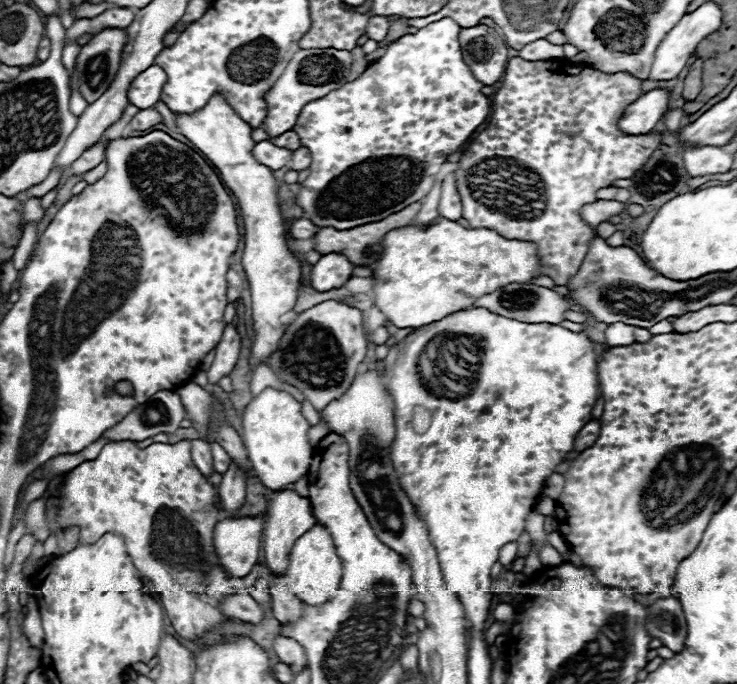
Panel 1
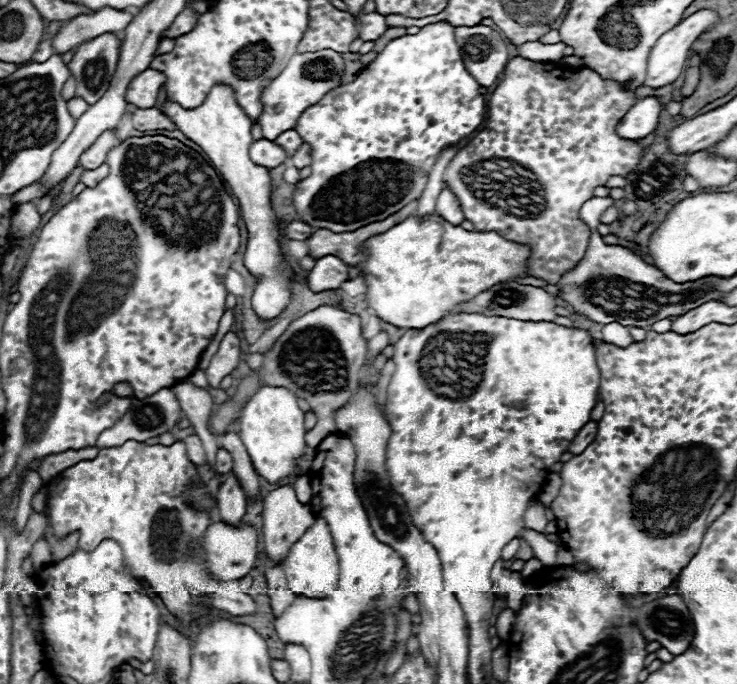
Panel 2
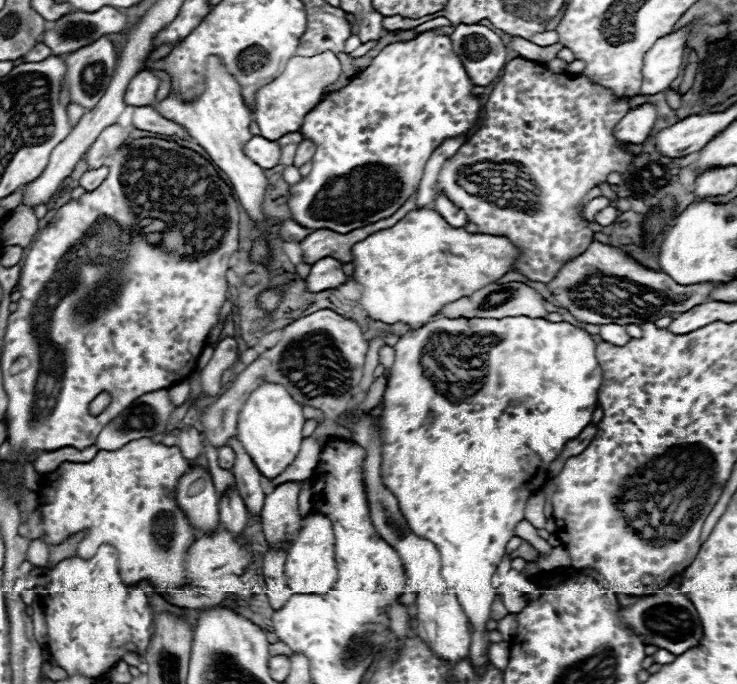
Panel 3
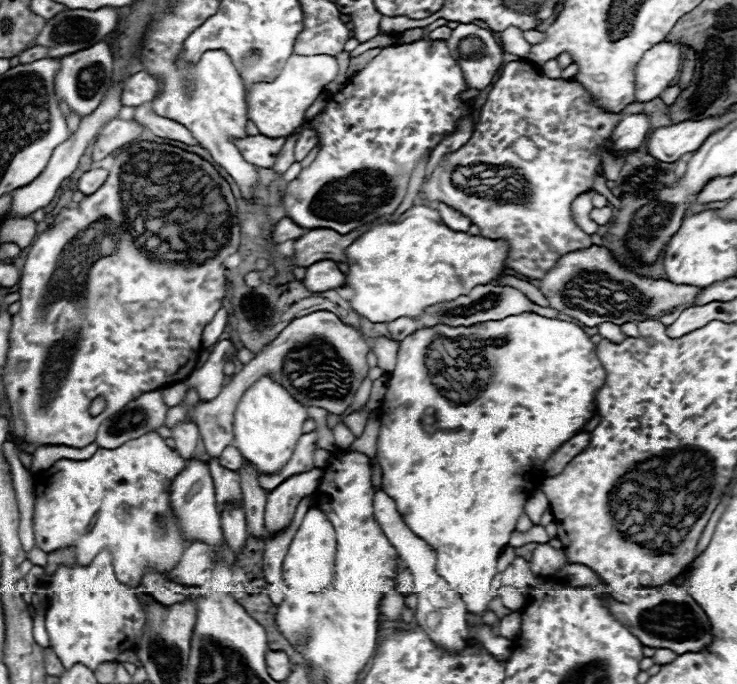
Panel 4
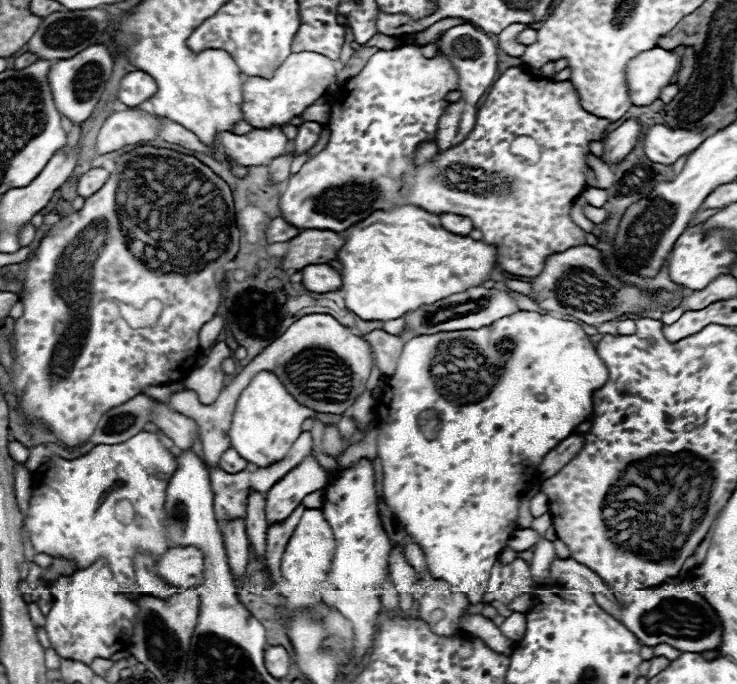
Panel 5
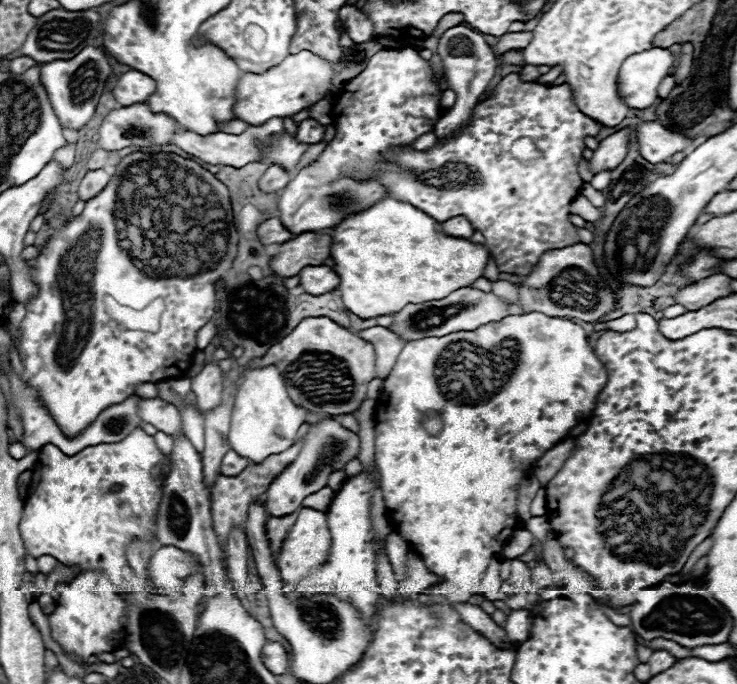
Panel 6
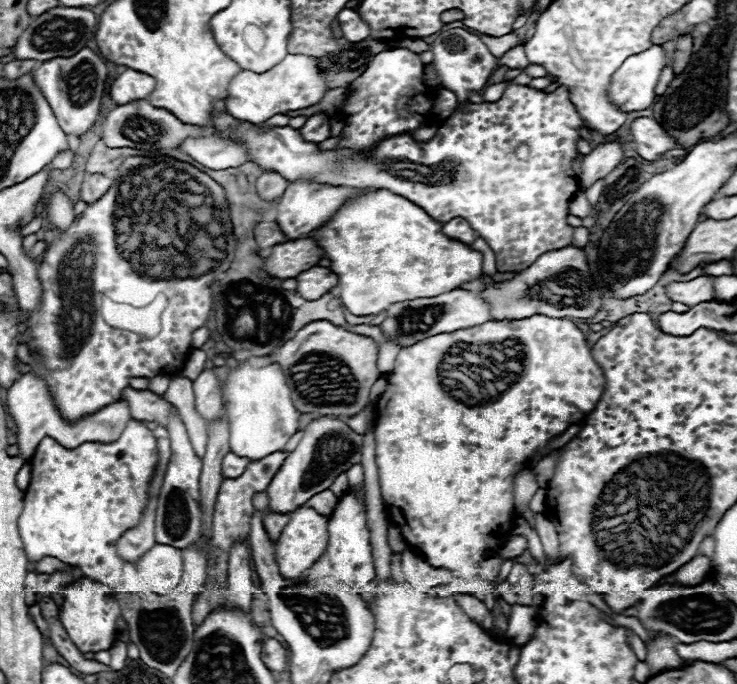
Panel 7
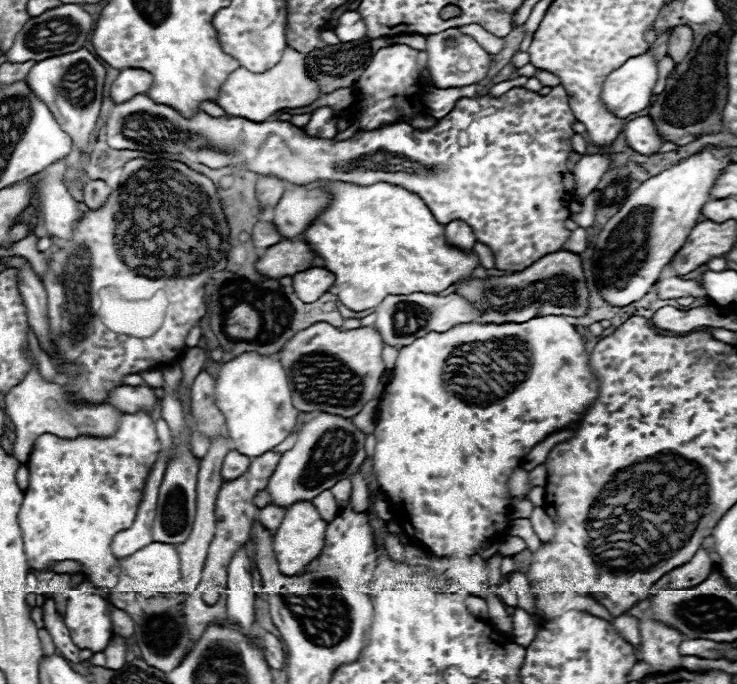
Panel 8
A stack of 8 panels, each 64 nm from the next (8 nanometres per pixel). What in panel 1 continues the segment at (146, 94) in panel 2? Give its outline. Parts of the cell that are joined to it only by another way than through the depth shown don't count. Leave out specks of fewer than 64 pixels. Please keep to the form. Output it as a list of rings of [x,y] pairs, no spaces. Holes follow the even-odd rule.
[[[156,64],[140,72],[140,76],[136,76],[136,80],[132,80],[128,88],[128,102],[138,106],[140,110],[152,108],[160,100],[162,86],[166,84],[166,80],[166,72]]]

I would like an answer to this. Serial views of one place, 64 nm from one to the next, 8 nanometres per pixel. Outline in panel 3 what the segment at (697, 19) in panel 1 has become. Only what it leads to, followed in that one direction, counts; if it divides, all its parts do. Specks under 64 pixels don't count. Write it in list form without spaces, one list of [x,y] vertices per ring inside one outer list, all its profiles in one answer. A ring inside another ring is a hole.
[[[688,30],[672,32],[660,38],[646,54],[642,68],[640,94],[658,94],[670,88],[670,82],[680,74],[686,50]]]

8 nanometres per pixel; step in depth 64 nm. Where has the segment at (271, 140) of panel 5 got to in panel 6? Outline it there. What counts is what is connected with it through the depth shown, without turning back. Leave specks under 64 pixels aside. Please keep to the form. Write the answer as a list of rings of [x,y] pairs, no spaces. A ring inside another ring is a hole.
[[[272,118],[268,122],[264,122],[262,126],[248,126],[248,130],[244,134],[224,134],[224,132],[216,132],[212,136],[200,136],[196,132],[180,132],[174,136],[174,144],[178,148],[182,148],[184,152],[192,154],[194,158],[202,160],[202,162],[208,162],[212,166],[234,166],[234,168],[242,168],[246,166],[248,162],[260,162],[262,158],[262,148],[260,148],[260,142],[264,142],[268,136],[272,134],[280,134],[284,130],[284,118]]]

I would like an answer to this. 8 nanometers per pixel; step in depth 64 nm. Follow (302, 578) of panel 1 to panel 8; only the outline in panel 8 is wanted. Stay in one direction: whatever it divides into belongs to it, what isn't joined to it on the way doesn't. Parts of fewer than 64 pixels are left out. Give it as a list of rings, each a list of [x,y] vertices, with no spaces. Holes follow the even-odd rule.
[[[294,502],[286,508],[286,516],[272,536],[272,550],[276,554],[280,572],[284,576],[294,576],[304,570],[306,564],[310,564],[324,548],[324,534],[326,534],[326,522],[320,518],[316,506],[312,502]]]

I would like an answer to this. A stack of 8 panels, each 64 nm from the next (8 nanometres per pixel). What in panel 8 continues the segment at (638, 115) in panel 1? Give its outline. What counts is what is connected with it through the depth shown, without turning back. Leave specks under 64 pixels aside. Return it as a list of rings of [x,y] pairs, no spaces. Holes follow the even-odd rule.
[[[606,154],[582,156],[576,162],[574,170],[572,170],[572,176],[574,176],[574,200],[586,198],[596,188],[600,178],[608,172],[608,166],[610,166],[610,158]]]

